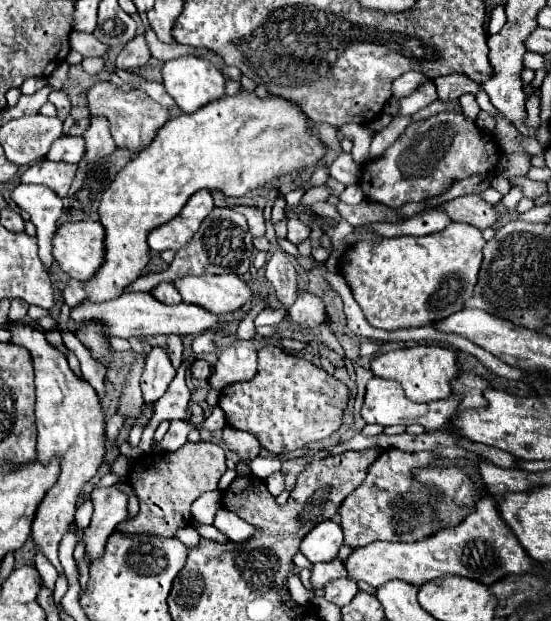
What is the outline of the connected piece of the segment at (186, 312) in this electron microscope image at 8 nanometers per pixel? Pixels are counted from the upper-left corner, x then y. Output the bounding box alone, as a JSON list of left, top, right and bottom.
[71,292,219,338]

